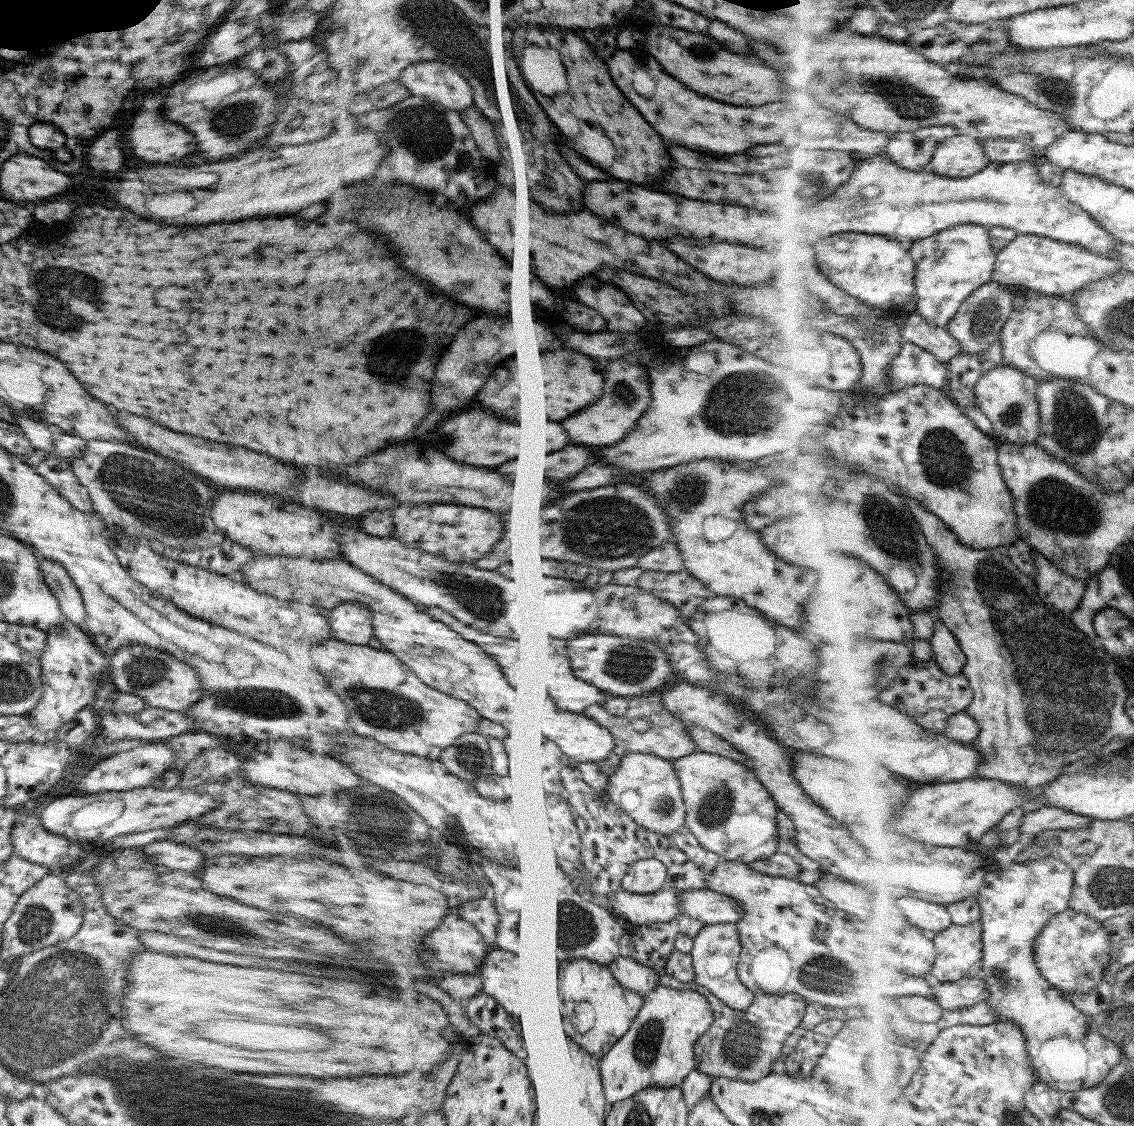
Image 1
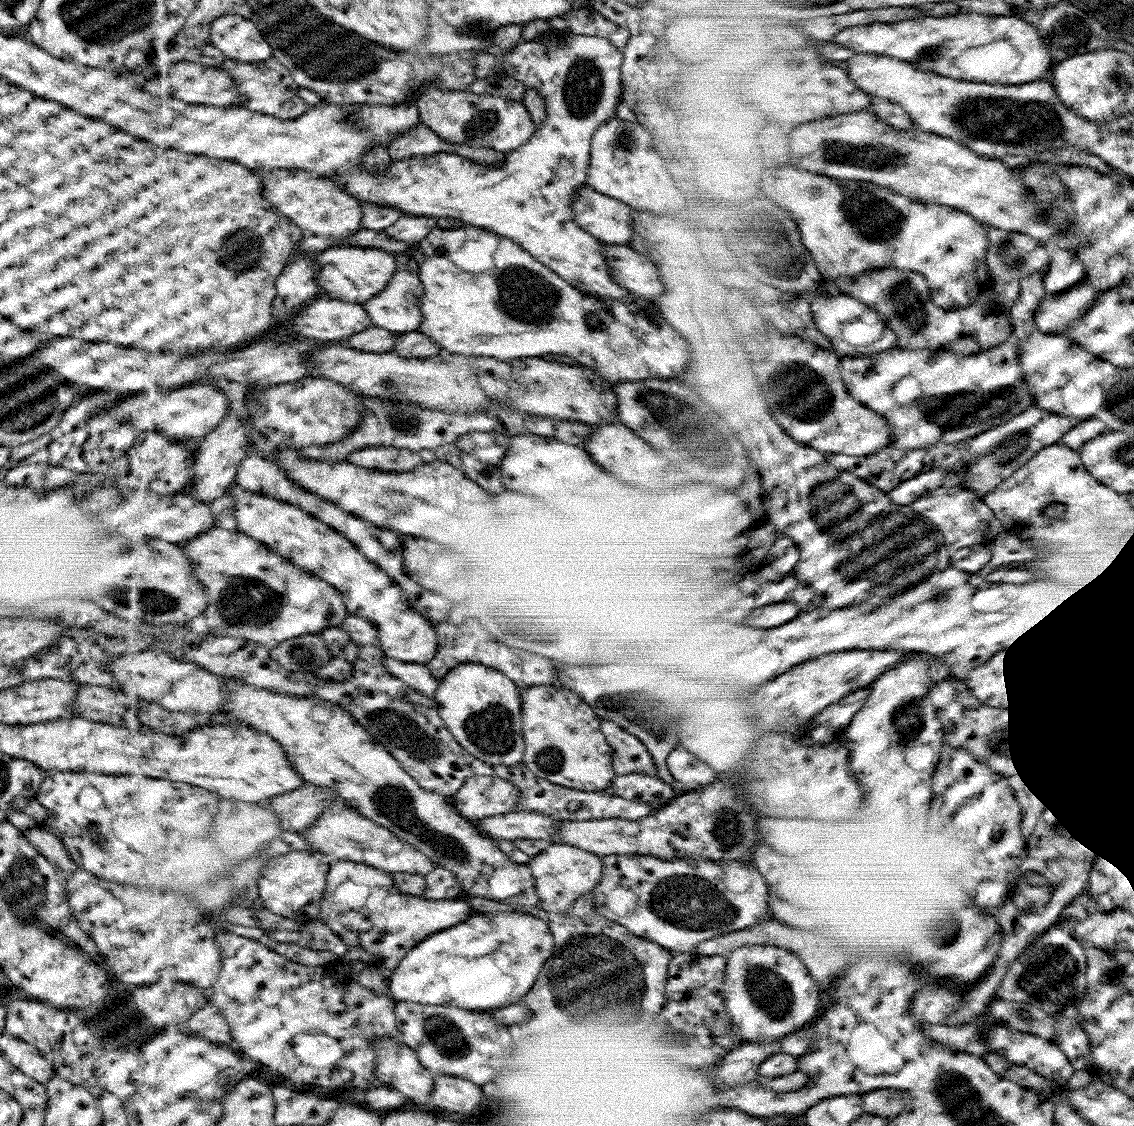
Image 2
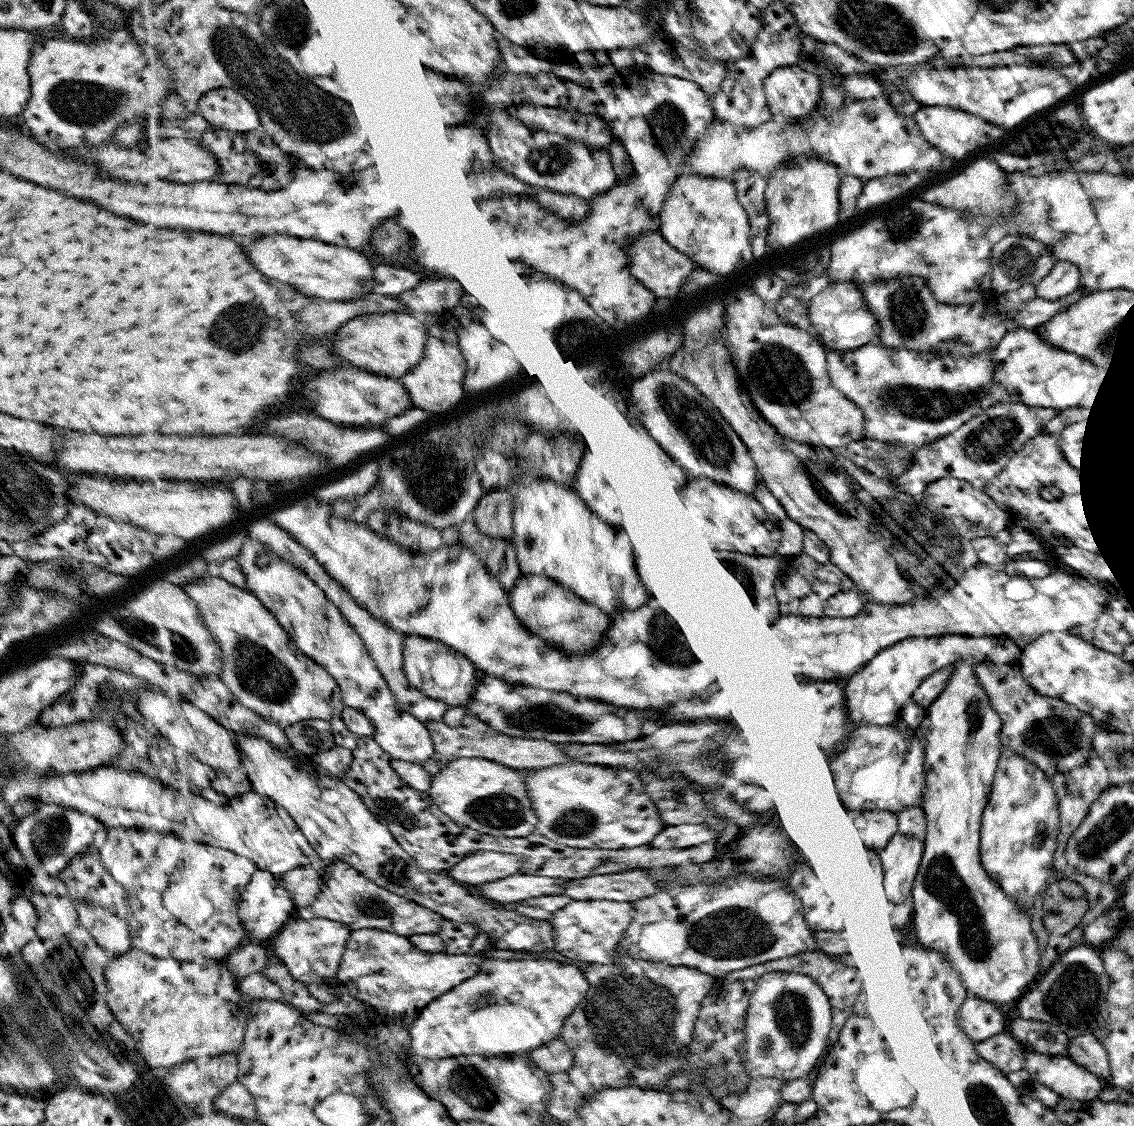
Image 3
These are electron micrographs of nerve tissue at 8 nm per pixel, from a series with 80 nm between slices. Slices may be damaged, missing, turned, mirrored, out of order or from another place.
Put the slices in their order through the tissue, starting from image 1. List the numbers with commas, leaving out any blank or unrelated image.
1, 3, 2

